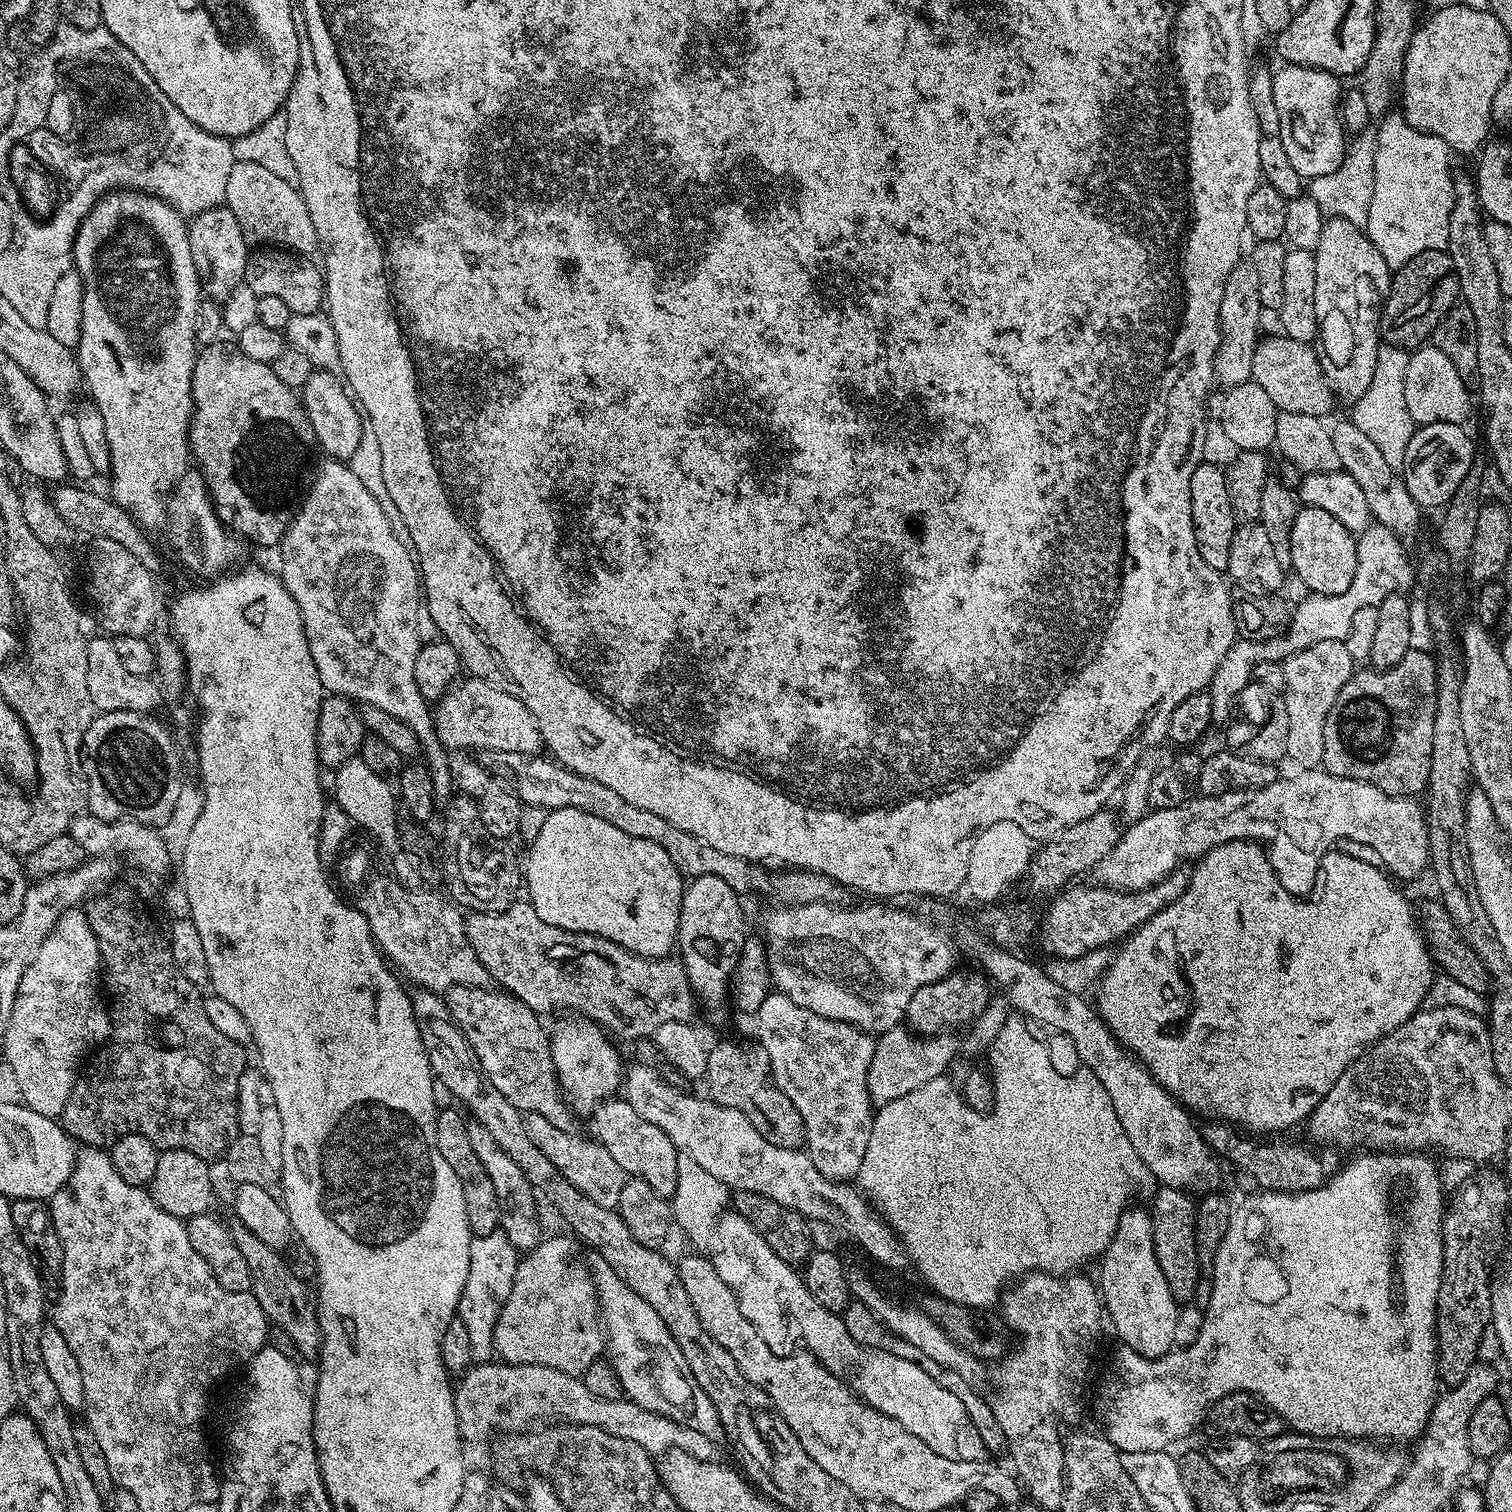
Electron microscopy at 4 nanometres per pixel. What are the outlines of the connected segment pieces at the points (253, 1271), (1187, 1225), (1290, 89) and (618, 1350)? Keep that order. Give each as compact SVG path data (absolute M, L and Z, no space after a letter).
M239 1226L233 1227L231 1231L234 1242L238 1242L238 1250L242 1250L242 1258L246 1258L246 1266L250 1269L250 1291L258 1306L262 1306L273 1325L286 1330L301 1357L315 1357L320 1351L320 1323L310 1292L308 1296L307 1286L292 1273L287 1262L280 1257L283 1255L277 1249L266 1246L262 1238L256 1238L254 1234L250 1234L250 1230Z
M1157 1187L1151 1197L1152 1237L1154 1238L1154 1254L1158 1258L1158 1266L1166 1276L1170 1294L1176 1299L1177 1305L1183 1306L1195 1301L1196 1283L1202 1278L1202 1269L1196 1257L1196 1225L1197 1201L1187 1191L1168 1187Z
M1284 64L1280 69L1275 69L1272 77L1274 106L1278 106L1278 118L1282 126L1282 146L1286 150L1286 158L1290 158L1290 166L1294 166L1294 170L1298 170L1305 181L1322 178L1322 174L1334 174L1338 166L1342 166L1346 139L1344 128L1340 125L1340 84L1341 81L1329 72L1321 68L1307 68L1305 64Z
M592 1250L587 1253L586 1263L592 1273L596 1298L600 1301L606 1352L622 1382L625 1397L646 1410L683 1424L685 1428L698 1430L698 1434L715 1437L715 1432L721 1431L718 1410L714 1410L714 1402L710 1402L706 1393L696 1387L692 1371L686 1366L686 1358L682 1358L682 1350L678 1350L678 1342L674 1342L670 1330L666 1330L666 1322L658 1318L646 1298L638 1298L638 1294L614 1274L606 1258Z

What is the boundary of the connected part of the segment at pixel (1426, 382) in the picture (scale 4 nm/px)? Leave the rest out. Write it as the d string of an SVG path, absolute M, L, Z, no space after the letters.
M1431 344L1421 345L1410 355L1406 368L1405 399L1413 423L1417 425L1434 422L1461 424L1470 412L1470 390L1453 362Z

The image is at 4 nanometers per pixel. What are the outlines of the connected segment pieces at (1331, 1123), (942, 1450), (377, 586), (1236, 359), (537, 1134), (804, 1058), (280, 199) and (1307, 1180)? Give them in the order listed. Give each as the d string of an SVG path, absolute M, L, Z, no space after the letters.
M1448 1004L1445 1008L1428 1008L1414 1013L1398 1030L1390 1034L1381 1036L1367 1052L1360 1055L1330 1086L1326 1098L1316 1107L1312 1115L1306 1121L1306 1129L1312 1135L1312 1140L1316 1144L1321 1144L1324 1148L1341 1148L1347 1154L1355 1153L1357 1150L1371 1150L1376 1154L1383 1154L1387 1148L1405 1148L1408 1152L1420 1152L1423 1148L1433 1148L1436 1152L1445 1152L1448 1156L1453 1156L1456 1160L1484 1160L1480 1162L1492 1162L1492 1159L1499 1157L1503 1153L1504 1145L1509 1143L1508 1136L1508 1100L1504 1097L1506 1085L1496 1072L1496 1060L1492 1057L1492 1040L1488 1036L1488 1026L1483 1019L1480 1020L1472 1012L1467 1012L1464 1008L1455 1008Z
M735 1210L725 1211L716 1223L716 1232L712 1235L710 1259L714 1270L718 1270L718 1278L730 1286L730 1290L736 1293L736 1301L740 1307L741 1314L754 1326L754 1330L770 1346L770 1350L779 1356L791 1356L801 1348L815 1356L816 1361L821 1364L830 1374L834 1374L842 1383L852 1391L859 1400L864 1401L874 1410L894 1418L914 1438L926 1442L934 1454L942 1458L950 1458L954 1462L974 1462L975 1460L987 1460L990 1453L982 1442L978 1430L974 1430L972 1413L966 1400L963 1400L956 1392L951 1392L944 1384L939 1384L926 1369L923 1363L915 1364L908 1360L907 1355L894 1352L880 1352L877 1348L867 1348L854 1338L850 1338L850 1330L846 1330L846 1322L843 1315L826 1310L814 1294L810 1294L808 1287L804 1285L803 1275L793 1265L782 1262L770 1246L766 1246L766 1238L746 1222Z
M328 458L323 462L325 464L317 470L308 492L306 488L303 493L296 516L278 545L279 578L286 590L290 590L290 598L298 602L306 630L306 642L310 646L310 654L325 693L345 696L360 704L378 706L378 710L386 710L386 714L394 714L394 718L406 722L410 730L414 730L423 759L432 771L437 801L447 801L454 792L454 772L451 767L448 769L450 752L438 738L429 701L418 690L418 682L414 682L414 662L422 643L418 634L422 581L417 561L409 545L396 537L392 529L393 517L387 507L384 509L380 505L381 497L376 497L371 492L373 489L364 484L362 478L357 478L345 461Z
M1241 263L1227 276L1219 306L1221 331L1219 350L1215 354L1213 377L1225 389L1247 382L1252 377L1254 350L1260 340L1260 316L1264 314L1258 293L1258 278L1249 263Z
M542 1114L525 1115L524 1125L534 1146L538 1146L538 1150L542 1150L546 1158L550 1158L561 1176L565 1176L575 1188L582 1190L586 1198L598 1202L598 1206L618 1209L618 1198L622 1198L626 1173L622 1166L618 1166L618 1162L614 1162L614 1158L610 1158L608 1151L599 1142L583 1140L572 1132L558 1130L558 1126L552 1125L547 1118L542 1118Z
M775 990L769 991L754 1020L760 1023L758 1042L770 1058L772 1079L802 1118L804 1144L814 1166L831 1180L855 1181L874 1115L868 1093L868 1067L876 1049L873 1033L814 1014Z
M237 162L230 170L230 178L226 181L224 204L234 214L234 218L238 218L238 226L242 226L242 234L249 245L275 246L277 249L287 249L301 254L312 254L312 251L320 248L320 239L314 230L310 210L306 210L306 202L300 196L299 187L290 182L282 182L278 174L265 170L255 162Z
M1212 1122L1203 1129L1203 1138L1221 1161L1229 1160L1233 1169L1250 1174L1260 1190L1266 1192L1305 1192L1307 1188L1318 1188L1325 1183L1326 1171L1315 1156L1298 1144L1291 1144L1288 1138L1257 1138L1245 1134L1233 1125Z

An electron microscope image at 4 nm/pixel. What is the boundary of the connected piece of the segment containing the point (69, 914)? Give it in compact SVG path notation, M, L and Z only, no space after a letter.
M80 910L63 912L54 930L42 942L38 954L34 954L34 962L26 966L22 982L18 982L18 994L14 998L6 1034L2 1038L4 1060L16 1079L16 1088L20 1091L19 1099L30 1110L43 1116L63 1117L72 1087L76 1085L78 1073L85 1063L84 1055L88 1051L91 1053L99 1049L111 1037L112 1018L106 1007L105 997L104 1000L100 997L100 984L102 988L100 947L87 915Z

